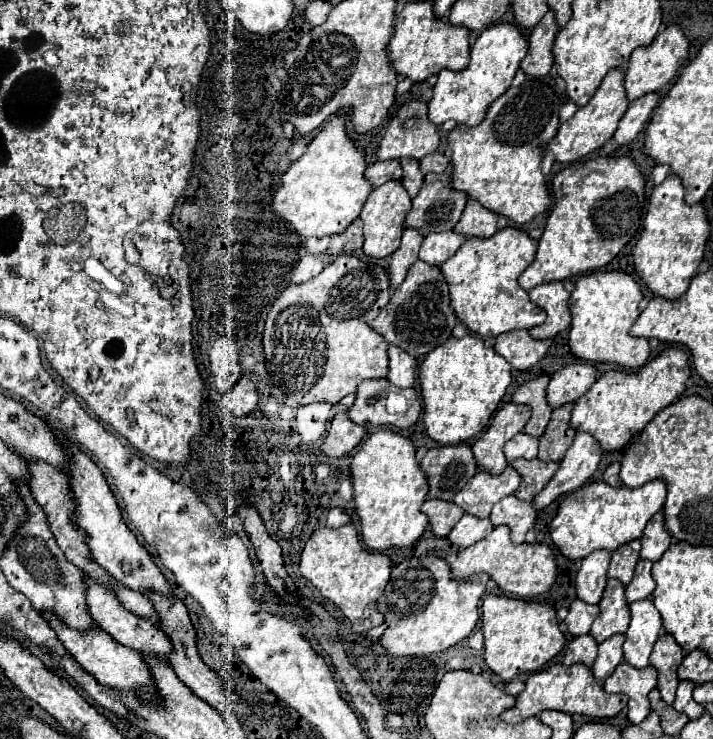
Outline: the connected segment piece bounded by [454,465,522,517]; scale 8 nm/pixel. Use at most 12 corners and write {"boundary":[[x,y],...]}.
{"boundary":[[508,465],[502,475],[476,473],[454,497],[468,515],[488,517],[522,483]]}

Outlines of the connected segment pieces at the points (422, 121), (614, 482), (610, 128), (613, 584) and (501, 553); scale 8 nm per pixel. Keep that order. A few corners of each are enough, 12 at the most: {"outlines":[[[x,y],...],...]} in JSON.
{"outlines":[[[426,101],[392,117],[378,159],[422,159],[440,145]],[[620,463],[604,471],[604,481],[612,487],[622,487],[618,473]],[[624,69],[608,71],[594,97],[546,145],[572,163],[600,149],[630,101]],[[608,579],[600,617],[590,633],[602,643],[626,633],[630,605],[626,585]],[[510,527],[462,549],[456,579],[486,571],[506,595],[532,599],[558,575],[546,543]]]}

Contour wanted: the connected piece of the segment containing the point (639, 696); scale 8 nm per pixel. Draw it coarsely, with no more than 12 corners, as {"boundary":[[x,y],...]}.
{"boundary":[[622,661],[604,681],[608,693],[628,695],[628,719],[650,713],[648,693],[656,687],[654,667],[636,669]]}

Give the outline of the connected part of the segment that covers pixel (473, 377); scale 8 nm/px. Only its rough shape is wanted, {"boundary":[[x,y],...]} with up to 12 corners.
{"boundary":[[450,337],[420,365],[426,433],[478,437],[510,363],[482,337]]}

